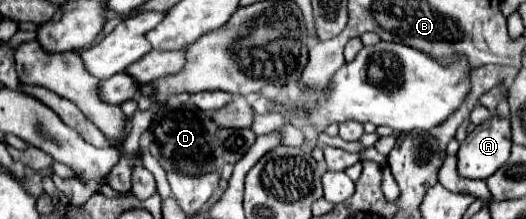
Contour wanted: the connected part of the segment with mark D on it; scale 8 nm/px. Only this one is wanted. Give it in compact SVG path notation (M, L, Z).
M167 104L163 106L153 120L151 126L151 154L159 160L165 172L181 172L187 176L203 176L211 172L219 172L225 164L235 164L243 158L243 154L253 146L255 134L249 130L221 130L215 132L217 126L209 120L207 114L193 108L187 110L187 104Z

